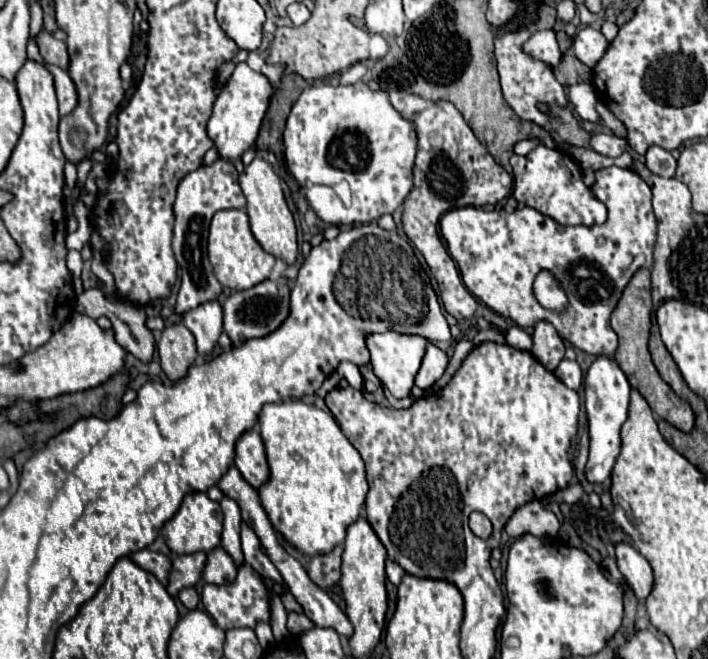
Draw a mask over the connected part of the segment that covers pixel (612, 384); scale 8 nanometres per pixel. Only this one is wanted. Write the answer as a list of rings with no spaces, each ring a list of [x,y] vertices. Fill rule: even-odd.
[[[606,356],[596,358],[584,378],[584,406],[590,424],[590,458],[586,462],[588,482],[604,482],[606,478],[610,478],[612,466],[620,452],[620,428],[628,418],[628,398],[630,384],[620,366]]]

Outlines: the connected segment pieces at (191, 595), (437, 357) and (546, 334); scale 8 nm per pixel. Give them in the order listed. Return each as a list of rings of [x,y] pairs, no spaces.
[[[192,588],[182,589],[178,593],[178,599],[188,610],[196,609],[200,601],[199,596]]]
[[[428,344],[426,354],[422,358],[422,366],[420,366],[418,374],[416,374],[414,384],[418,388],[422,388],[422,390],[428,390],[444,374],[446,364],[448,364],[448,356],[440,348]]]
[[[538,322],[532,334],[532,342],[532,354],[544,364],[544,368],[556,370],[564,358],[564,342],[554,326],[550,322]]]

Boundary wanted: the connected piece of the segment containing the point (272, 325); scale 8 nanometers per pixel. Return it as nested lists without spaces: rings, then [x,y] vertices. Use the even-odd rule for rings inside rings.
[[[284,278],[278,280],[266,280],[258,286],[252,286],[250,290],[232,292],[222,310],[224,310],[224,332],[232,340],[234,346],[240,346],[242,342],[250,338],[264,338],[266,334],[272,334],[290,314],[290,286]]]

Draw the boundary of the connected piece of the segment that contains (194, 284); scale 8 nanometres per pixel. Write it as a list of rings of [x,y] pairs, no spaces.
[[[218,158],[212,166],[200,166],[198,170],[186,174],[184,180],[180,182],[176,202],[174,202],[176,222],[174,222],[174,238],[172,238],[176,262],[182,270],[180,290],[178,290],[176,306],[174,306],[174,312],[178,316],[182,316],[182,314],[186,314],[186,310],[194,310],[206,302],[218,302],[222,286],[214,276],[212,264],[208,262],[204,236],[208,234],[210,220],[218,210],[244,208],[244,206],[246,206],[246,198],[238,184],[238,172],[236,172],[234,164],[224,158]]]

